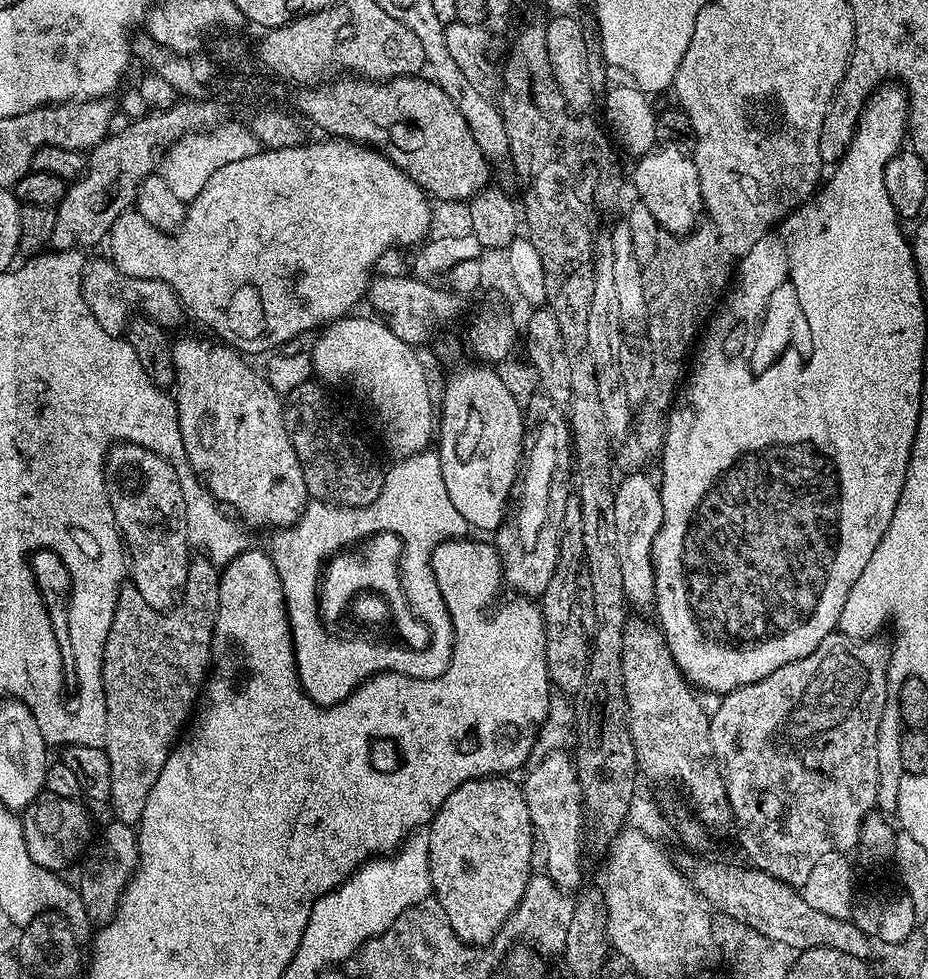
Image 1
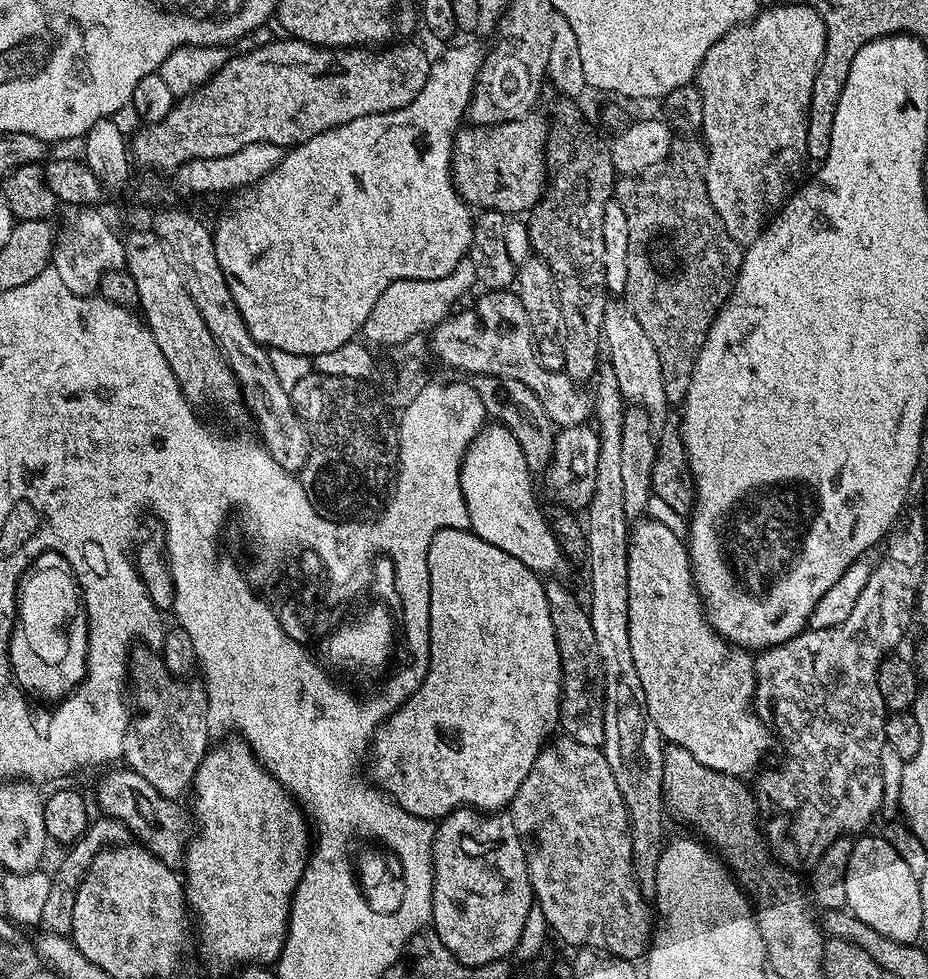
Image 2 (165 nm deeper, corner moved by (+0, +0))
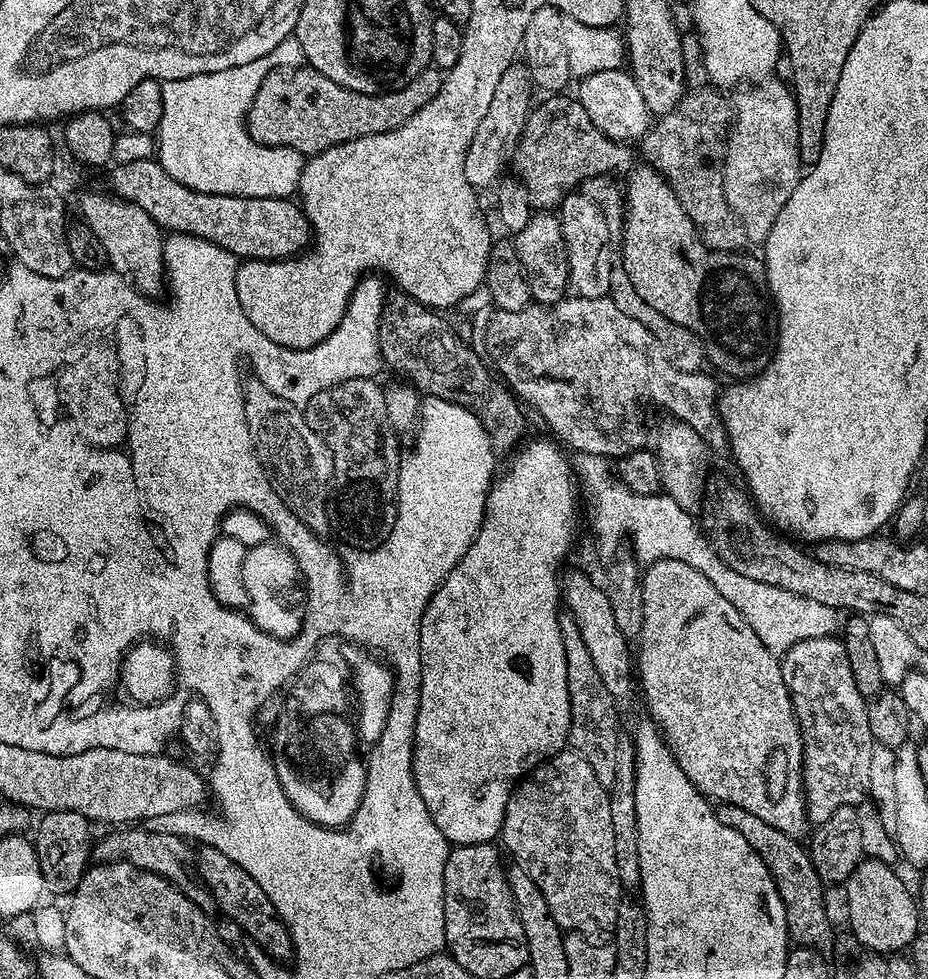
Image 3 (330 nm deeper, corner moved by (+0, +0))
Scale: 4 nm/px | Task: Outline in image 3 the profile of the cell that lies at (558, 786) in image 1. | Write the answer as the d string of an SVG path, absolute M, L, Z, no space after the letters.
M565 750L560 752L557 756L552 757L552 759L545 760L543 764L539 764L536 768L532 769L531 772L527 773L527 775L525 775L523 779L517 783L516 787L513 788L512 793L510 794L510 798L508 799L504 821L500 827L500 836L502 837L502 841L504 840L505 844L503 844L503 847L506 849L506 852L506 847L508 847L509 854L513 856L511 859L515 861L515 863L520 864L522 866L522 870L526 870L526 874L530 874L530 878L534 878L534 882L538 886L538 890L542 890L542 898L546 898L546 906L550 906L550 914L554 914L554 922L558 922L558 926L562 930L567 930L568 932L583 932L585 934L593 934L592 932L604 932L607 930L607 928L609 931L615 929L616 927L616 919L618 918L618 906L620 905L622 899L622 885L620 882L620 875L616 869L616 851L614 850L614 825L610 818L610 798L608 797L608 793L609 789L604 788L602 786L602 782L598 782L598 777L595 776L594 770L590 770L590 762L586 762L586 758L582 758L579 754L571 750Z

